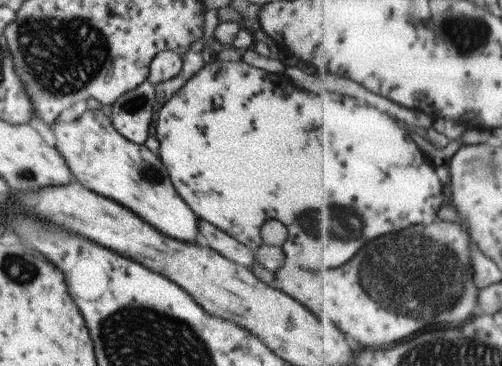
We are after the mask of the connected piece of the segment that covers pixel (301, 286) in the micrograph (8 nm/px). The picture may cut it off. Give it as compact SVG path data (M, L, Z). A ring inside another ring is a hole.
M446 221L433 223L421 229L407 229L395 235L385 235L367 243L367 251L357 255L351 263L332 270L306 270L297 265L275 270L275 287L303 303L319 321L339 323L339 329L345 331L351 341L361 347L391 347L391 343L399 343L399 339L409 339L415 331L423 331L423 327L435 327L435 319L439 323L467 323L467 319L483 314L479 305L480 287L474 282L474 269L471 261L473 241L469 233L457 224Z

